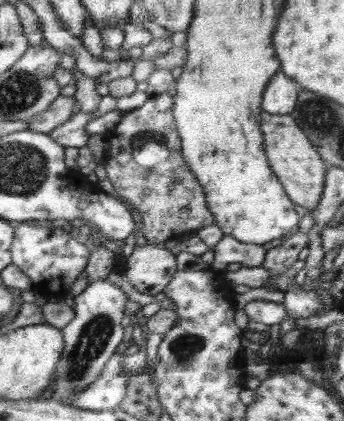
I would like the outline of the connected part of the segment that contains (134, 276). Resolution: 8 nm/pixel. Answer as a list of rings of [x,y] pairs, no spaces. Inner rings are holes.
[[[169,246],[136,247],[126,262],[127,279],[139,292],[147,295],[161,293],[176,275],[176,256]]]

